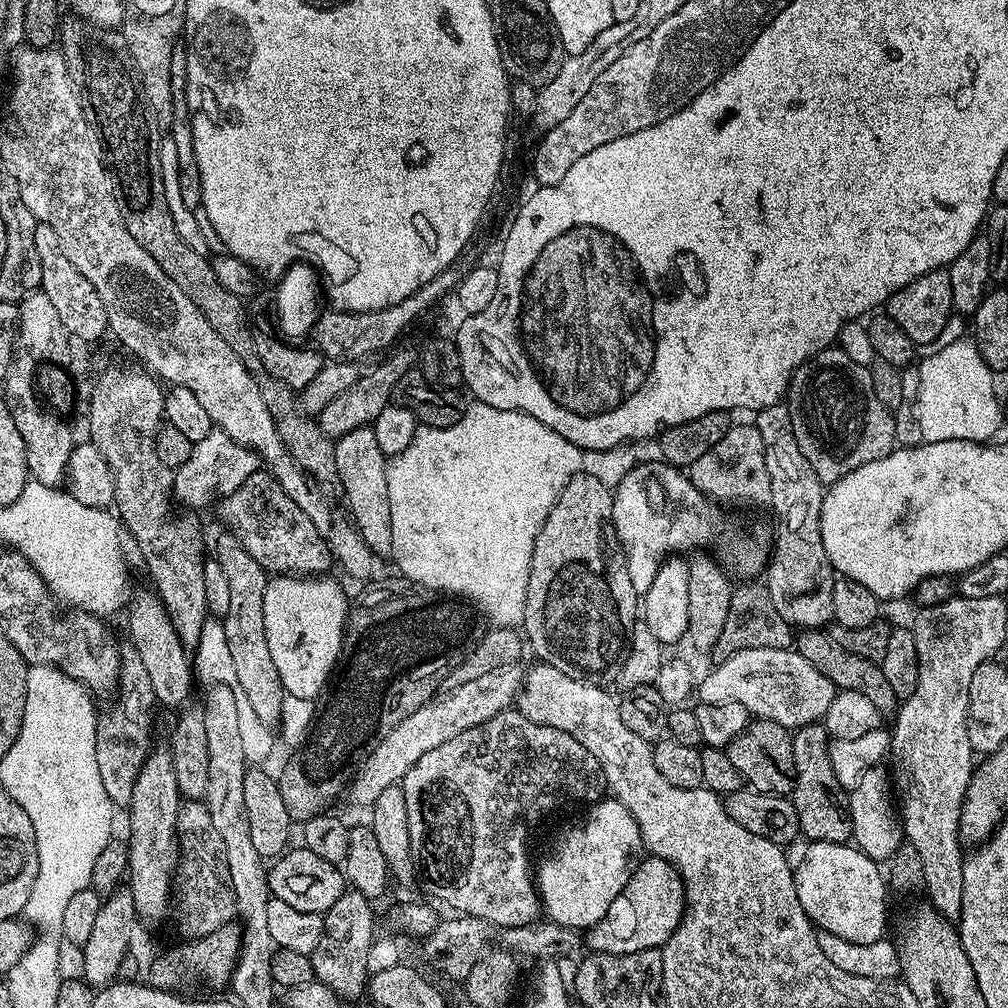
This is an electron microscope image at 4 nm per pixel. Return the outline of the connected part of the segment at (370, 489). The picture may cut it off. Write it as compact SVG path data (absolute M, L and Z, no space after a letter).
M371 426L350 430L350 434L335 441L335 446L338 486L344 490L344 500L348 503L347 515L377 558L391 557L394 552L394 530L390 526L389 457L378 446Z

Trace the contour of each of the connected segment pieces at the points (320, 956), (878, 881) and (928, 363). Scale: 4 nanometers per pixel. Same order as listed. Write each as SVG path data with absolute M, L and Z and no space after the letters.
M345 890L342 898L338 898L338 902L334 902L334 906L323 913L324 933L311 955L314 974L317 980L330 986L330 990L334 990L334 994L338 994L345 1002L363 997L368 987L370 973L366 957L370 955L370 946L377 935L376 916L372 908L373 901L357 892Z
M851 843L847 844L817 844L807 845L804 857L794 868L796 878L796 893L798 902L802 902L802 910L806 910L808 919L819 931L838 934L838 938L846 938L846 942L869 944L885 939L888 928L888 896L890 889L884 883L879 863L871 860L866 853L860 851Z
M975 339L952 340L949 344L943 344L932 350L937 352L930 353L918 364L921 386L917 406L920 408L922 438L929 444L947 440L991 441L992 435L1000 428L997 377L992 368L986 366Z

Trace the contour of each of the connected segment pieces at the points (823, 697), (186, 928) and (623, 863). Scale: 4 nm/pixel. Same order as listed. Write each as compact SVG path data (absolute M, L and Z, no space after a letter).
M792 648L738 650L738 654L719 661L715 667L713 672L705 674L701 684L699 681L699 703L742 702L753 717L778 722L778 726L789 730L823 721L838 691L826 674L818 674L818 670Z
M188 802L181 807L176 823L176 841L180 844L180 863L178 907L174 916L180 919L182 937L209 936L214 934L214 930L222 930L222 926L233 923L237 915L234 890L226 866L226 850L218 830L214 830L214 821L210 819L207 803Z
M601 798L589 808L592 809L577 824L570 825L557 838L552 853L541 864L539 861L534 872L543 915L553 924L577 930L593 928L606 915L610 910L610 902L614 902L614 898L622 894L626 882L630 882L634 870L646 852L638 822L634 822L634 814L630 814L630 810L622 806L622 802L615 798Z

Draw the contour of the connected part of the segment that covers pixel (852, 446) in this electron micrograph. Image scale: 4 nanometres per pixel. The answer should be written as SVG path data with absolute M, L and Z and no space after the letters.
M825 350L811 363L803 364L788 383L786 403L798 450L806 454L806 462L814 470L821 484L831 486L846 474L874 462L897 447L893 413L874 394L870 371L850 362L839 350Z

